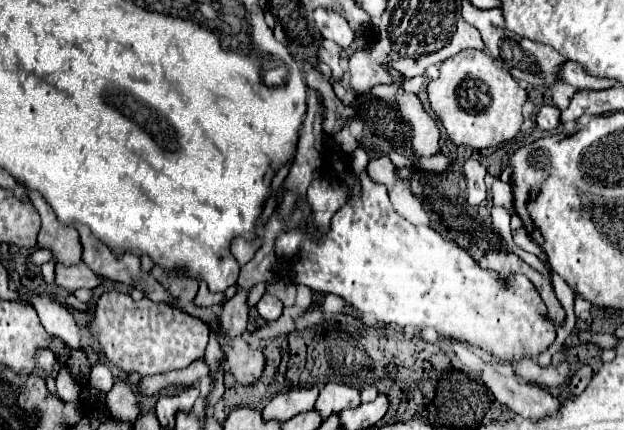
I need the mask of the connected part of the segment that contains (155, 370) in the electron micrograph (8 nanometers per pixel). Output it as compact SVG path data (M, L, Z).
M110 291L98 299L98 307L92 311L92 339L100 345L106 359L126 373L158 375L174 369L184 369L192 361L204 357L208 345L208 327L202 319L184 311L172 309L164 303L152 303L150 299L134 301L126 293Z

